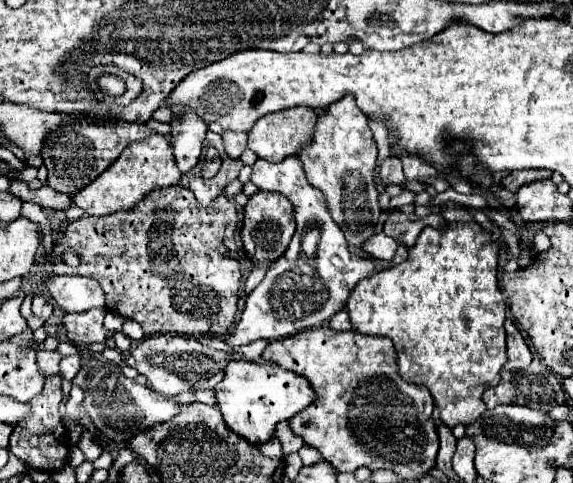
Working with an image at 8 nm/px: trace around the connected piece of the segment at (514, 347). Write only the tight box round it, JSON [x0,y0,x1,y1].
[504,318,532,370]

